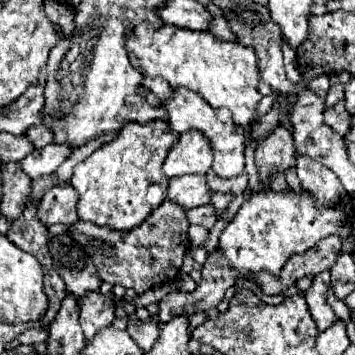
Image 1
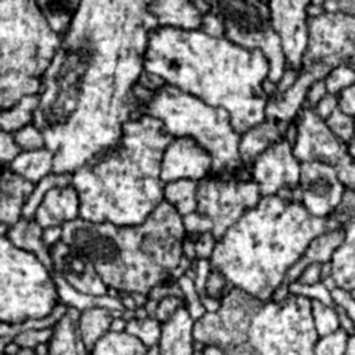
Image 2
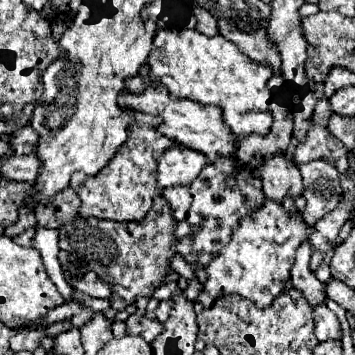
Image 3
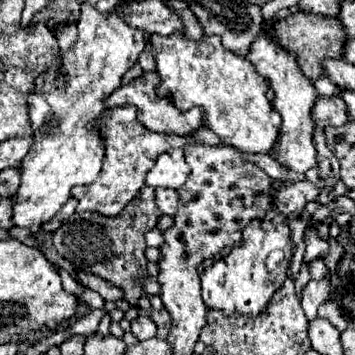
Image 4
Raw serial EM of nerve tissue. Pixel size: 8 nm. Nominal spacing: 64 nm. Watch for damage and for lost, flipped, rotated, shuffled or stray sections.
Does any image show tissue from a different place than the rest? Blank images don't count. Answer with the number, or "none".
none

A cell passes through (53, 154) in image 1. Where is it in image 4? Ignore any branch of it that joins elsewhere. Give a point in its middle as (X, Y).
(9, 179)

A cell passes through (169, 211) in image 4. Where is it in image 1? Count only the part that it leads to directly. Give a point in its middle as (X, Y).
(191, 190)

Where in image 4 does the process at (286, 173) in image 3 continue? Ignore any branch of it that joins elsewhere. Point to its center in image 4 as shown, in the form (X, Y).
(292, 197)

